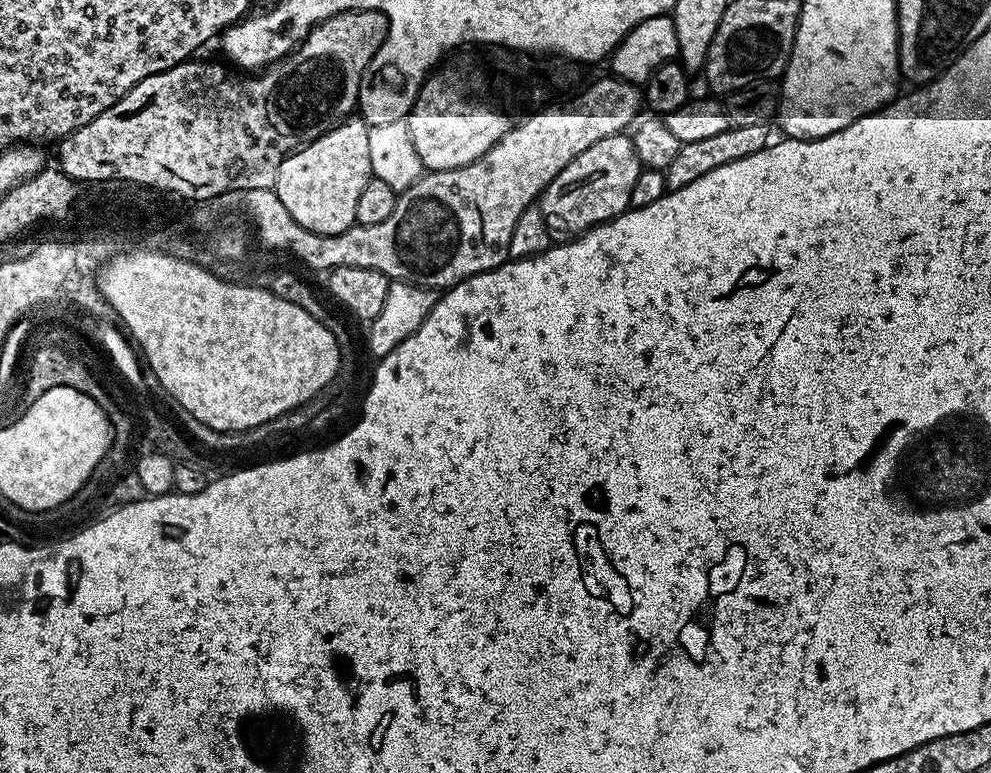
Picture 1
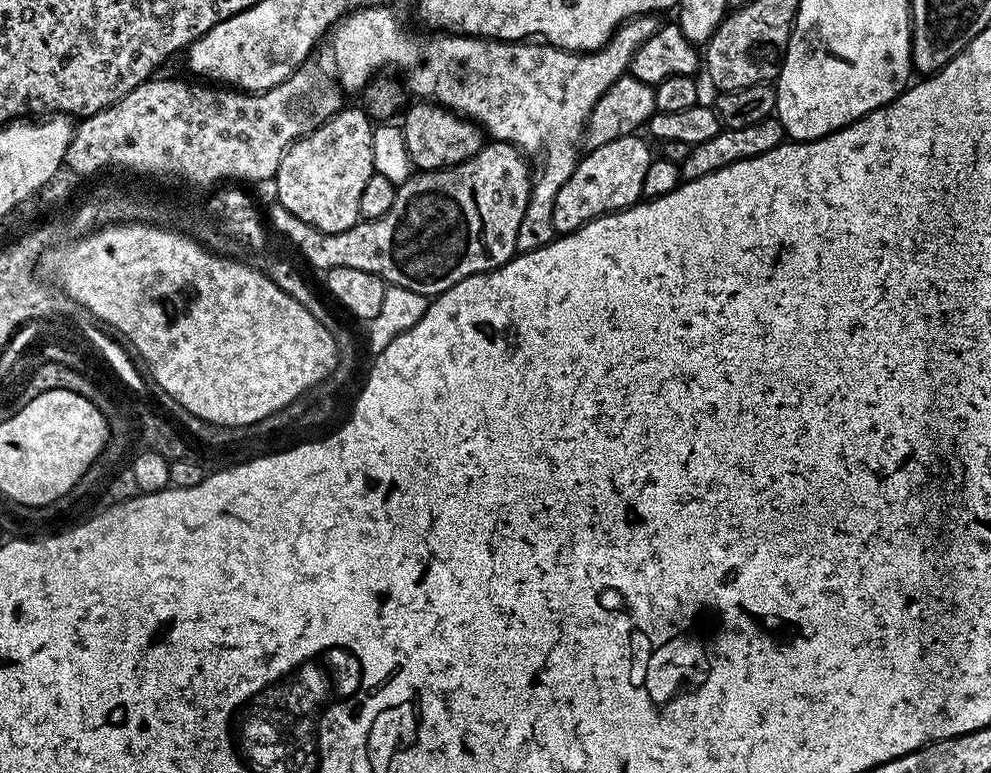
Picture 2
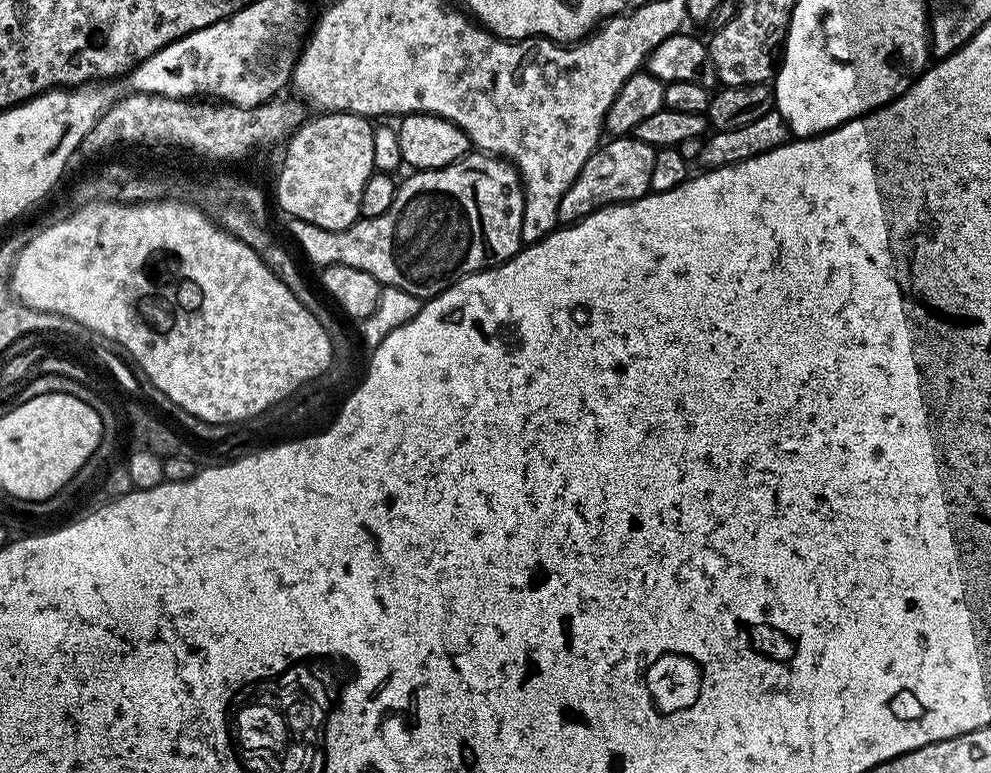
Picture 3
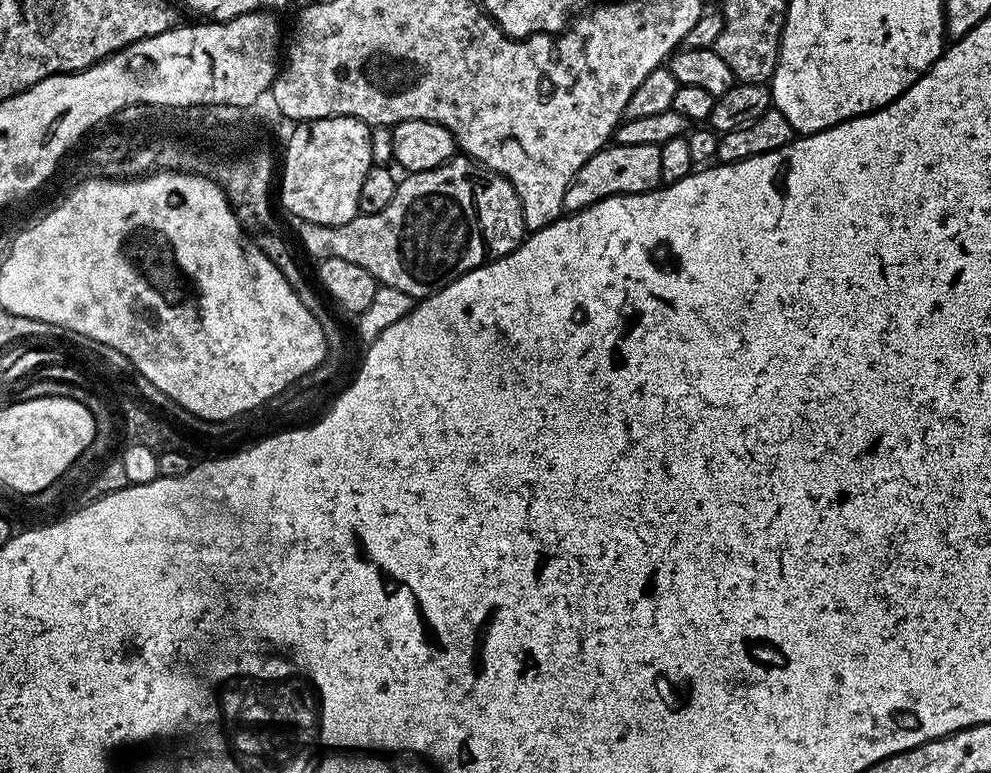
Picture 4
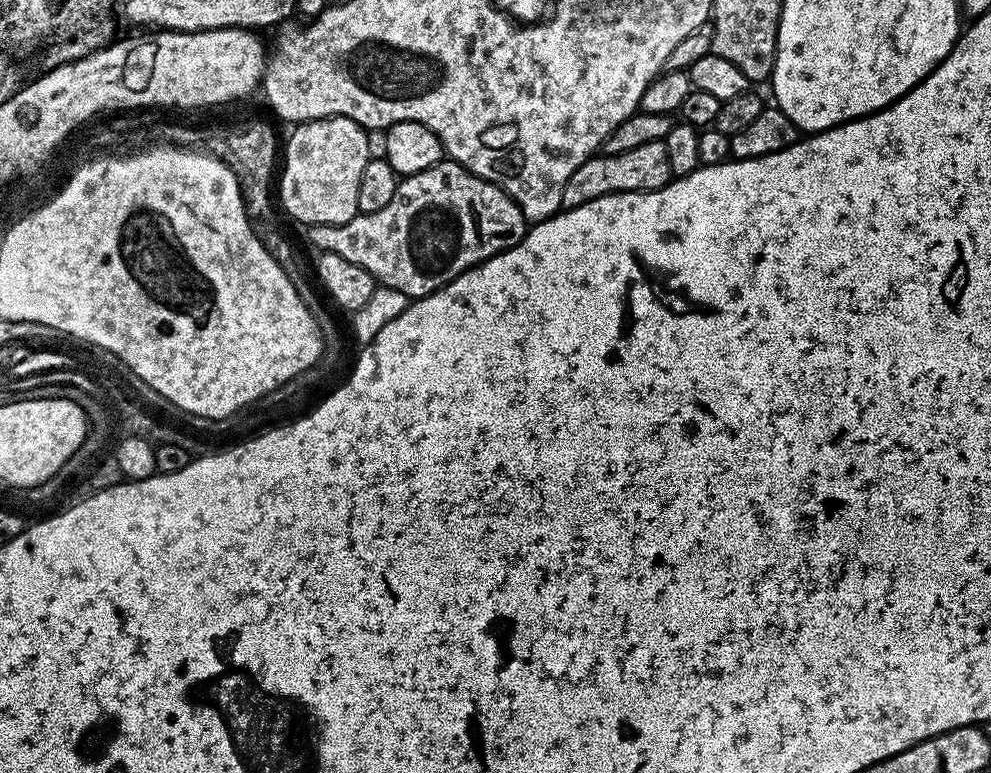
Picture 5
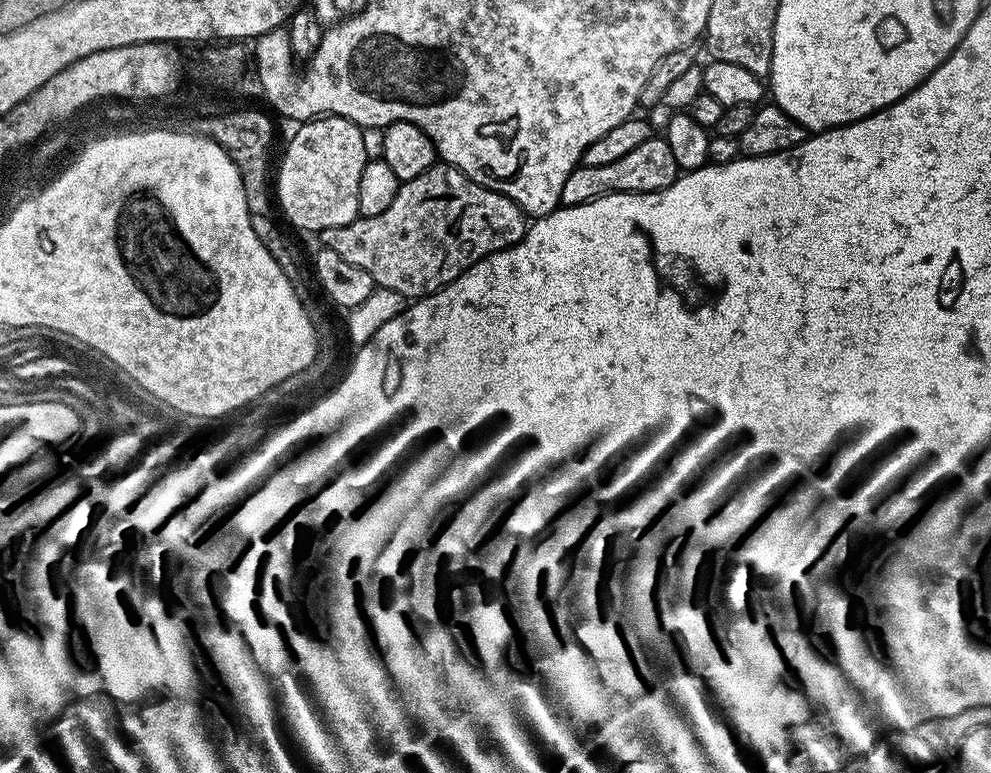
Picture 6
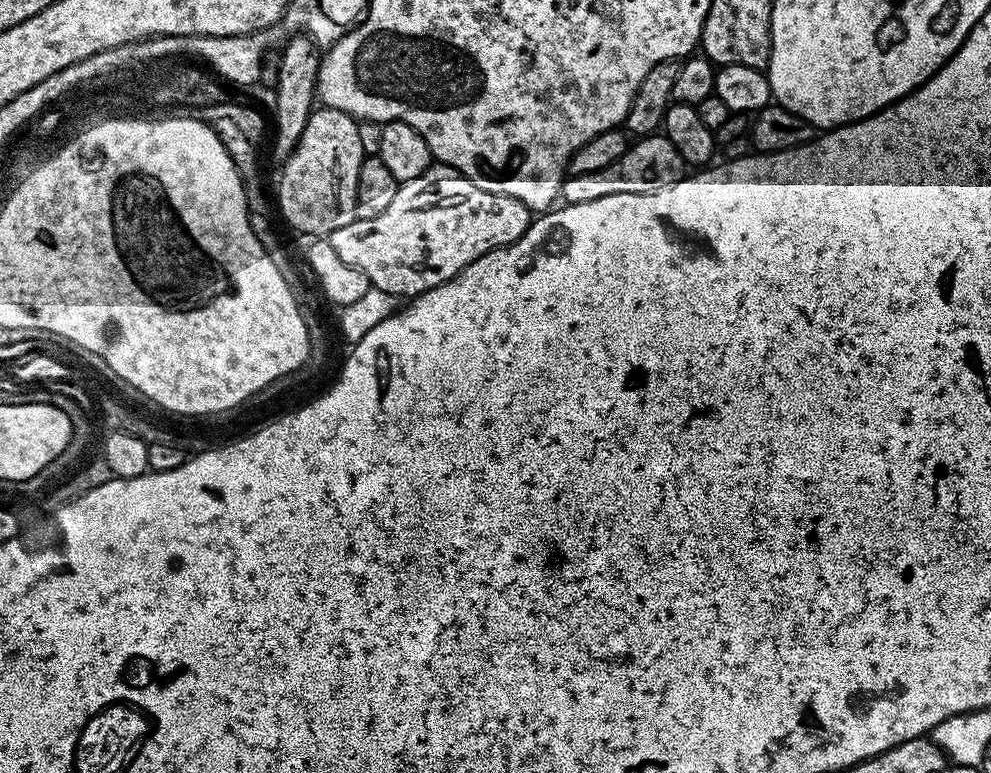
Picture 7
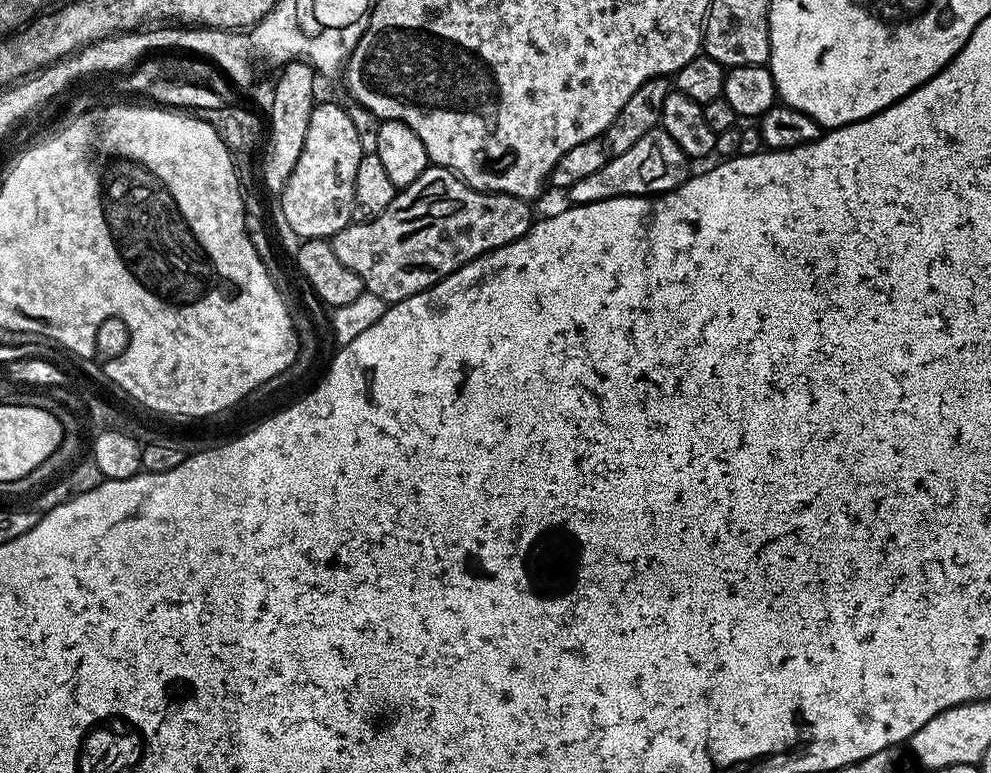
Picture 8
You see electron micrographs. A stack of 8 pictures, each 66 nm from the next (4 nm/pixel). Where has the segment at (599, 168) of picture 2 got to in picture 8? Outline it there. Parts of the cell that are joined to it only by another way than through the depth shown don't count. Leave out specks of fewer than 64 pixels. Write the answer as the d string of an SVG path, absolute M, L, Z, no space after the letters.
M663 128L650 130L626 154L612 156L595 174L574 182L574 186L566 189L566 196L569 196L573 205L593 204L609 200L615 196L658 196L665 192L672 192L680 187L685 180L689 179L690 161L688 155L666 134Z

